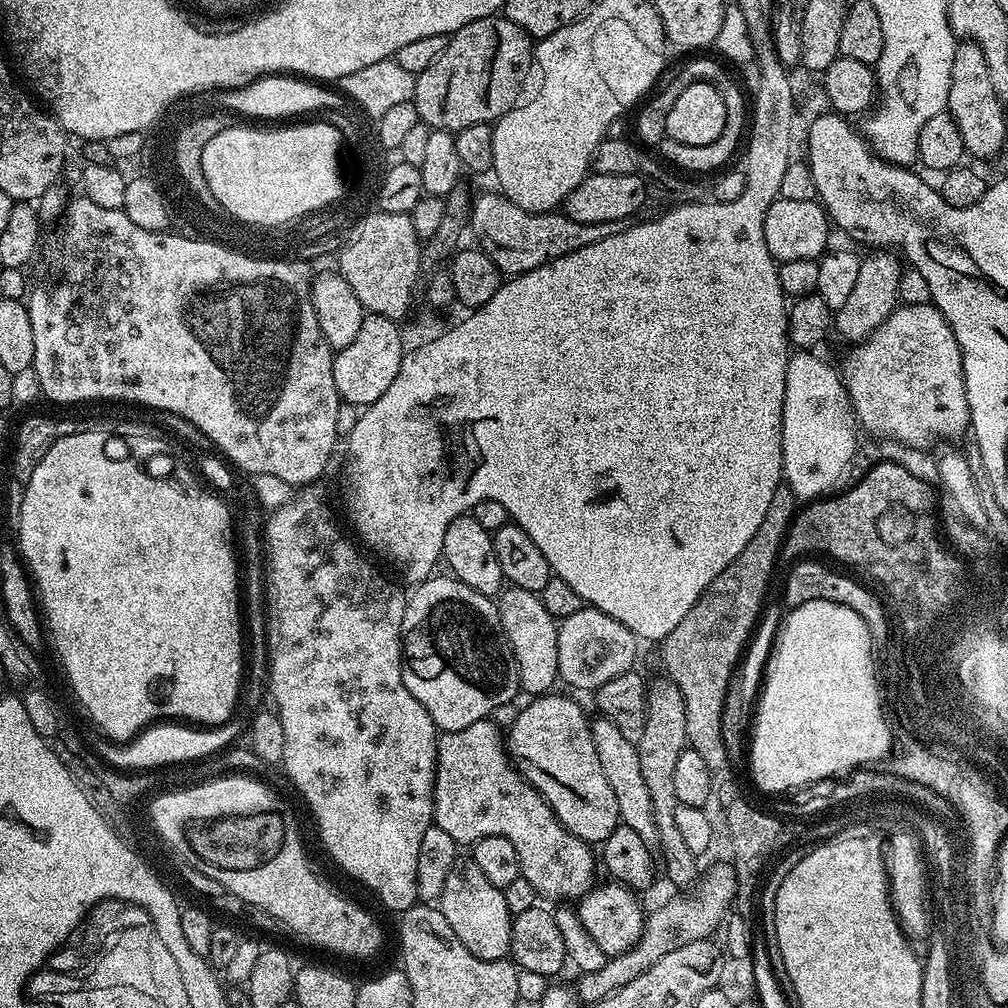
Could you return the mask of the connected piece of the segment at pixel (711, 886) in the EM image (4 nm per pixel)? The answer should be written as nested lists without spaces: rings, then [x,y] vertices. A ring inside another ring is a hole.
[[[731,863],[716,864],[708,873],[699,877],[694,890],[676,894],[669,904],[661,906],[657,912],[649,911],[644,921],[644,929],[638,938],[638,942],[631,950],[621,956],[613,956],[608,959],[606,966],[597,972],[586,972],[579,977],[580,981],[574,984],[574,989],[579,997],[579,1003],[591,1006],[602,998],[614,994],[626,982],[632,982],[638,978],[638,974],[644,974],[658,962],[665,954],[671,954],[682,946],[690,946],[690,942],[709,939],[716,927],[725,923],[734,901],[737,899],[736,872]]]

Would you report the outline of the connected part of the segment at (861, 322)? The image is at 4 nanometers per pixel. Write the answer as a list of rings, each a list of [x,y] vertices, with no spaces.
[[[872,250],[869,253],[868,257],[865,255],[861,259],[858,278],[854,281],[846,302],[842,302],[842,306],[834,312],[835,335],[840,335],[844,340],[852,340],[851,342],[868,339],[874,329],[882,326],[886,318],[890,318],[900,300],[901,257],[892,250]]]

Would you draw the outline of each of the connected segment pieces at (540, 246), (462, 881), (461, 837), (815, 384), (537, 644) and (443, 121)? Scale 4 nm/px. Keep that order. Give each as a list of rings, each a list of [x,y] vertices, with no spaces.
[[[486,192],[473,197],[470,210],[470,230],[483,240],[482,250],[507,277],[528,273],[554,258],[574,253],[584,246],[602,242],[611,235],[622,234],[630,230],[633,217],[611,219],[610,222],[586,223],[576,222],[566,212],[530,212],[522,210],[513,200],[500,192]]]
[[[471,858],[465,859],[465,864],[457,862],[452,867],[446,886],[442,886],[438,907],[446,922],[450,922],[450,930],[458,934],[458,942],[470,954],[483,960],[502,960],[508,956],[512,915],[506,906],[504,889],[493,886]]]
[[[491,719],[479,720],[474,722],[474,726],[466,726],[466,730],[446,732],[437,739],[436,785],[432,795],[435,827],[446,830],[446,834],[458,842],[475,842],[487,836],[510,838],[514,850],[518,850],[520,875],[526,878],[526,882],[530,882],[530,886],[534,886],[541,897],[560,900],[556,902],[572,902],[585,896],[597,879],[598,860],[592,857],[593,849],[587,840],[579,840],[562,826],[540,791],[516,771],[516,765],[506,751],[505,737],[492,723]]]
[[[789,359],[786,366],[786,390],[784,391],[784,421],[782,422],[782,458],[784,468],[792,468],[792,481],[786,486],[797,496],[799,492],[812,492],[817,498],[831,493],[836,479],[848,468],[856,452],[854,413],[844,388],[841,373],[836,372],[824,360]]]
[[[505,587],[498,597],[502,630],[518,666],[520,692],[535,698],[551,693],[560,679],[558,668],[558,621],[542,606],[539,595],[530,590]]]
[[[503,14],[478,18],[478,22],[470,22],[448,37],[446,50],[438,54],[438,58],[426,70],[418,73],[412,105],[416,107],[419,123],[427,124],[433,130],[451,132],[462,131],[466,126],[475,124],[492,124],[505,116],[517,103],[516,95],[520,92],[520,83],[534,68],[534,40],[514,22],[510,22]]]

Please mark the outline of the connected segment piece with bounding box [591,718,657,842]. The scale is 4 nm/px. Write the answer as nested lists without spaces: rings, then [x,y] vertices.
[[[607,718],[593,719],[592,737],[594,746],[598,750],[598,762],[602,762],[602,771],[606,773],[606,782],[610,782],[610,790],[614,790],[614,798],[618,801],[620,824],[630,826],[630,830],[638,830],[642,838],[649,842],[657,839],[656,814],[650,802],[650,790],[646,790],[646,782],[642,778],[642,762],[638,758],[636,745],[631,744],[622,735],[622,730],[614,726],[614,722]]]

